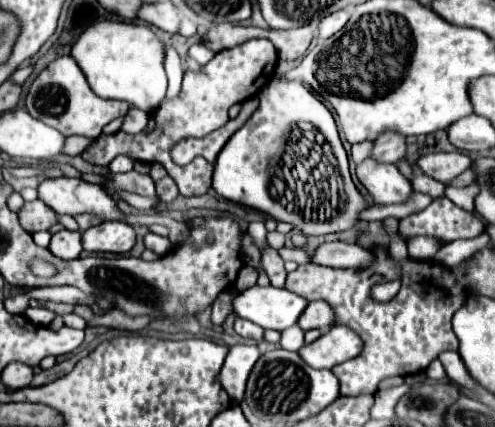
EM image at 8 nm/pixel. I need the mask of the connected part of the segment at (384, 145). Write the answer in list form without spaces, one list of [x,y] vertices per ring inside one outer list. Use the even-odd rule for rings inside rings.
[[[388,130],[378,136],[372,158],[382,160],[382,162],[398,162],[406,156],[406,136],[394,130]]]

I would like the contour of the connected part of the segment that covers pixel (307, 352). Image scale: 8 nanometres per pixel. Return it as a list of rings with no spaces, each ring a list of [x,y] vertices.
[[[334,326],[312,344],[304,344],[298,354],[312,368],[334,368],[340,362],[352,360],[362,352],[364,344],[356,332],[348,326]]]

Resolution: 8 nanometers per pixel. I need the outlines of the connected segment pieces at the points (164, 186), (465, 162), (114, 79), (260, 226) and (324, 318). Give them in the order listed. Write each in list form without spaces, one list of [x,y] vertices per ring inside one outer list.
[[[166,176],[164,180],[160,180],[160,184],[156,184],[156,194],[158,194],[158,198],[162,200],[162,202],[174,202],[176,198],[178,198],[178,188],[176,188],[176,184],[172,182],[172,178],[170,176]]]
[[[434,152],[434,154],[420,156],[416,164],[418,164],[420,172],[446,184],[460,172],[468,170],[472,160],[462,152]]]
[[[118,20],[94,22],[74,42],[70,54],[100,98],[126,100],[144,112],[152,112],[166,96],[164,44],[148,26]]]
[[[250,222],[248,234],[254,238],[254,242],[256,242],[258,248],[266,246],[266,228],[264,228],[264,222]]]
[[[316,300],[316,302],[310,302],[306,308],[304,308],[304,314],[300,316],[300,322],[296,322],[304,332],[306,330],[312,330],[312,328],[318,328],[318,330],[328,330],[330,324],[334,320],[334,312],[332,308],[322,302],[322,300]]]

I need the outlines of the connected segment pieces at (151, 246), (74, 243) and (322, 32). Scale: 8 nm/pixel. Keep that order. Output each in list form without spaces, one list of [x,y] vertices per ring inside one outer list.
[[[148,232],[148,234],[144,236],[144,246],[146,246],[148,250],[156,252],[158,256],[164,256],[164,254],[168,254],[168,252],[172,250],[170,240],[164,238],[164,236],[158,236],[158,234],[154,234],[154,232]]]
[[[60,230],[52,236],[48,250],[62,258],[62,260],[74,260],[82,252],[82,242],[80,242],[80,232],[70,232],[70,230]]]
[[[338,10],[338,12],[322,18],[320,28],[318,28],[318,36],[320,36],[320,38],[330,38],[330,36],[336,34],[340,28],[344,28],[348,20],[350,20],[348,10]]]

